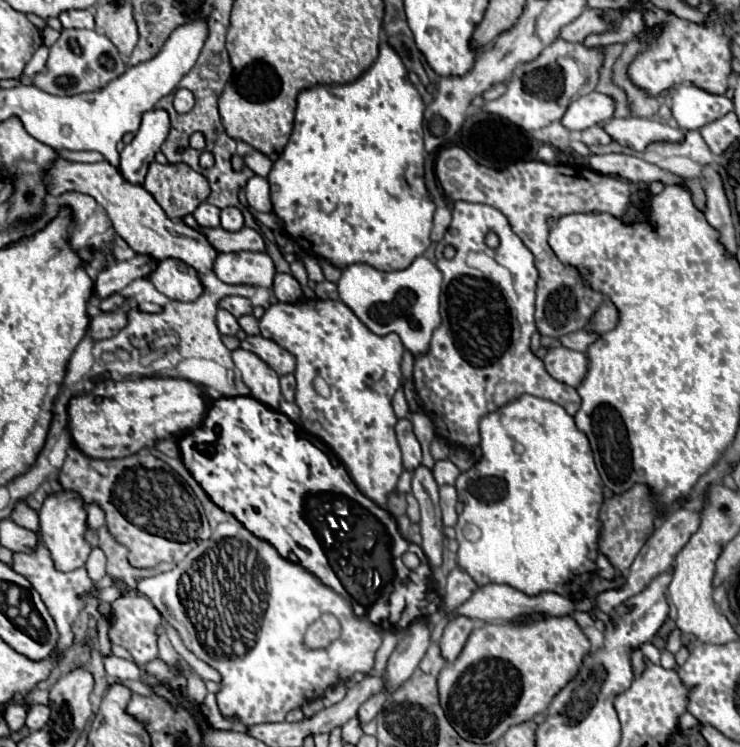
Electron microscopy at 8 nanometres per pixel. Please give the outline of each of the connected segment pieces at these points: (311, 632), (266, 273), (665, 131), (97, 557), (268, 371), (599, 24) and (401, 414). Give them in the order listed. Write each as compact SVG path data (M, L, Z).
M323 615L309 625L305 633L305 645L309 649L325 649L327 645L331 645L331 641L339 637L339 633L341 633L339 621L333 615Z
M219 253L213 263L213 273L231 285L271 287L275 265L267 253Z
M627 117L627 119L611 119L605 123L607 133L613 141L631 147L635 151L645 151L651 143L679 143L683 141L685 133L677 127L669 127L659 121L641 119L641 117Z
M95 547L87 559L87 573L93 581L99 581L105 575L105 553L101 547Z
M243 349L233 351L233 361L235 361L235 367L243 375L243 383L251 389L251 395L259 403L277 411L279 401L281 401L277 373L271 367L267 367L263 361L259 361L255 353L249 353Z
M585 7L583 13L571 23L561 29L561 39L565 41L583 41L589 33L611 33L617 31L617 23L609 21L601 9Z
M399 387L399 391L397 391L395 397L393 397L393 409L395 409L397 419L405 419L405 417L409 417L409 405L407 405L405 395L403 395L403 387Z

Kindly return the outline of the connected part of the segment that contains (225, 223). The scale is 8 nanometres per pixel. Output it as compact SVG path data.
M227 207L221 211L221 227L225 231L239 231L243 227L243 215L237 207Z

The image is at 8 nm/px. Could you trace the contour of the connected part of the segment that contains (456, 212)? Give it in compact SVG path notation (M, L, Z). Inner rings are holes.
M457 201L455 203L455 207L453 207L453 221L451 221L451 227L447 229L447 233L445 233L445 237L443 237L443 241L441 241L443 245L453 245L455 249L457 249L457 257L453 257L453 259L445 259L443 257L443 249L437 249L435 251L435 257L437 257L437 267L441 269L441 273L443 273L443 291L441 291L441 317L443 317L443 321L441 321L441 325L439 325L439 329L435 329L435 333L433 333L433 339L431 339L431 349L429 349L429 353L425 353L425 355L419 355L419 357L415 357L415 371L413 371L413 383L415 383L415 393L417 393L417 399L419 399L419 405L421 405L421 409L423 409L423 413L425 415L429 415L431 417L431 421L435 423L435 431L437 431L437 435L439 437L443 437L449 445L453 445L453 447L463 447L463 449L471 449L471 447L477 447L479 445L479 421L481 421L481 417L485 417L487 413L493 413L493 411L497 411L497 409L501 409L503 405L507 405L507 403L511 403L513 399L517 399L517 397L521 397L521 395L525 395L525 393L529 393L529 395L535 395L535 397L541 397L541 399L549 399L549 401L553 401L553 403L557 403L557 405L561 405L569 415L575 415L577 413L577 409L579 409L579 405L581 405L581 397L579 397L579 393L573 389L573 387L569 387L569 385L565 385L565 383L561 383L561 381L557 381L557 379L553 379L549 373L547 373L547 369L545 369L545 365L543 365L543 361L531 351L531 335L535 333L535 285L537 285L537 269L535 269L535 263L533 263L533 253L523 245L523 241L511 231L511 225L509 225L509 221L507 221L507 217L499 211L499 209L495 209L495 207L491 207L491 205L479 205L479 203L467 203L467 201ZM489 231L495 231L499 237L501 237L501 245L497 247L497 249L489 249L487 245L485 245L485 235L489 233ZM469 251L483 251L483 253L487 253L487 255L491 255L499 265L503 265L505 269L509 269L509 273L511 273L511 277L513 277L513 287L515 287L515 293L517 293L517 303L515 303L515 309L511 309L511 317L515 317L515 319L501 319L499 323L495 321L495 323L481 323L483 319L487 319L487 317L483 317L483 313L489 313L489 319L493 319L491 317L491 305L487 307L487 311L483 309L483 307L477 307L477 293L479 293L479 289L477 289L477 285L475 285L475 269L469 269L467 267L467 255L469 255Z

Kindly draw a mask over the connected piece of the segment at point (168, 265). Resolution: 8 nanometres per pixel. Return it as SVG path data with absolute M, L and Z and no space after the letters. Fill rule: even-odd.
M179 259L159 261L157 269L149 275L149 281L173 301L195 301L203 293L199 273Z

